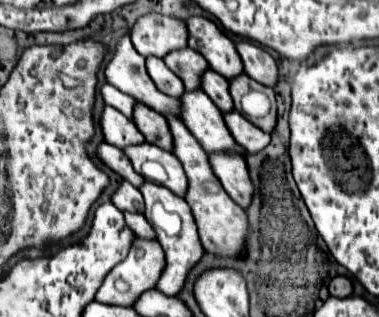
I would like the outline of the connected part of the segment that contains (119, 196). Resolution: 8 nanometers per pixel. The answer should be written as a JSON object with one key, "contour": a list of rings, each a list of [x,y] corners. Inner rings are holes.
{"contour":[[[122,182],[120,188],[114,192],[112,202],[122,210],[122,212],[144,212],[144,200],[138,188],[134,188],[130,182]]]}

